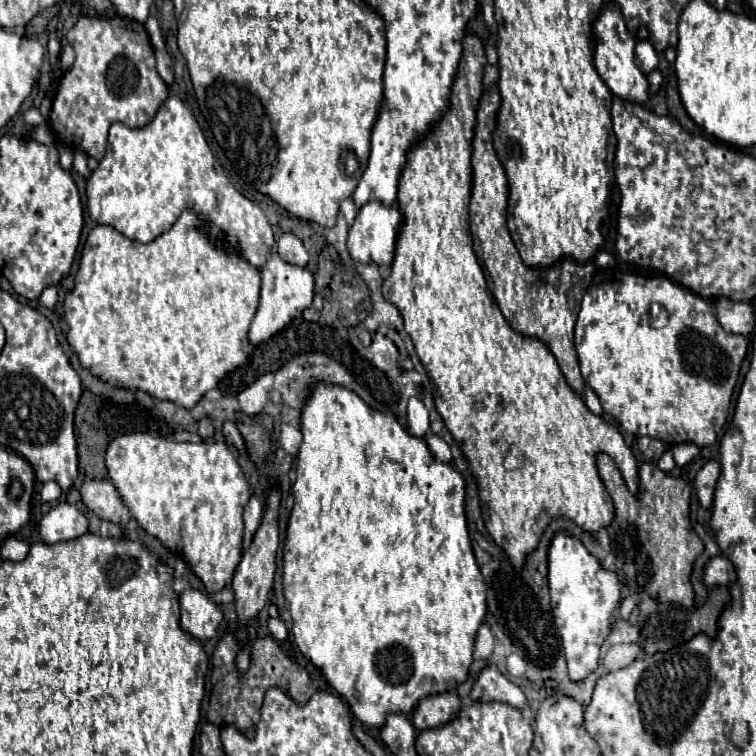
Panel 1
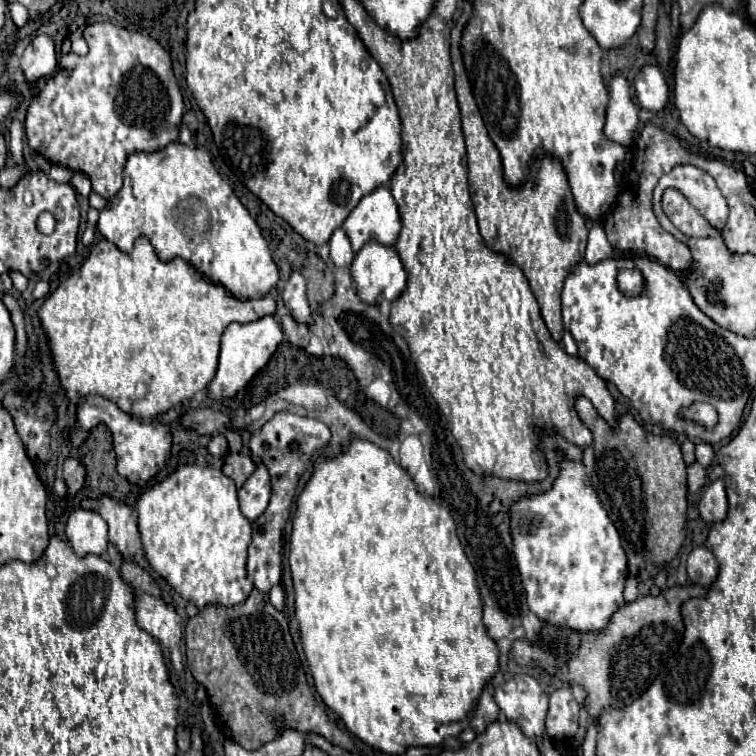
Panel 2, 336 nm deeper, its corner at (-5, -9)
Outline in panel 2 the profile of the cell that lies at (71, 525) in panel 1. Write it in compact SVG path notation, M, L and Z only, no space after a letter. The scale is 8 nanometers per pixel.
M76 509L66 521L66 539L78 557L102 555L108 549L108 525L96 511Z

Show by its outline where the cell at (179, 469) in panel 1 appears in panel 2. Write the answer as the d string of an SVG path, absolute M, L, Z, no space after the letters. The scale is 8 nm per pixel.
M196 463L180 465L174 473L154 483L138 497L136 513L146 559L186 601L192 601L196 607L206 607L210 603L232 607L246 601L254 587L246 579L246 547L252 541L252 529L250 521L240 513L238 491L230 477L216 467L202 467Z

